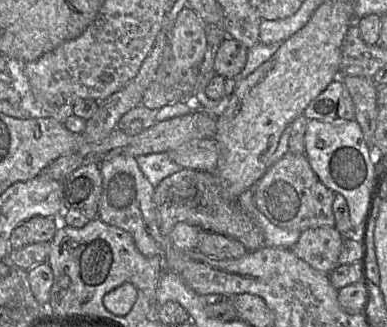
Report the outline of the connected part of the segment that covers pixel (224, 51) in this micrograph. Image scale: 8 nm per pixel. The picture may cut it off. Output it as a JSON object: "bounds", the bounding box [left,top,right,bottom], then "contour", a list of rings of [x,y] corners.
{"bounds":[214,37,248,78],"contour":[[[226,37],[216,50],[214,71],[224,78],[236,78],[244,69],[248,48],[240,41]]]}

